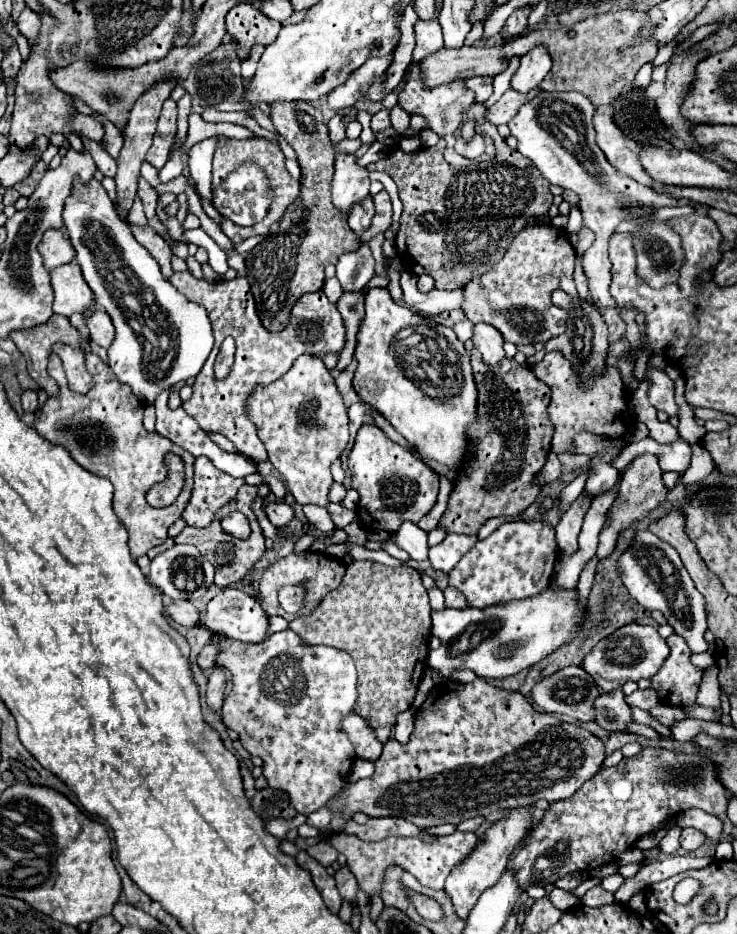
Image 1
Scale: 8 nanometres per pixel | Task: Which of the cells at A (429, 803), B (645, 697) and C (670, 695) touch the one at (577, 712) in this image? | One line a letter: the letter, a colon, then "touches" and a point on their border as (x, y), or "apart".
A: touches (552, 713)
B: apart
C: apart

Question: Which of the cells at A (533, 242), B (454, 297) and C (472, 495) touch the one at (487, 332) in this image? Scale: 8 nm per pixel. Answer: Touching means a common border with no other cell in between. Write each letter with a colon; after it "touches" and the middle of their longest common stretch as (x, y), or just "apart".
A: touches (493, 327)
B: apart
C: touches (484, 361)

